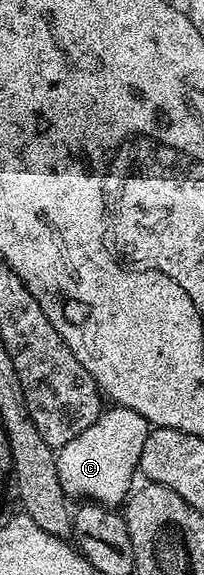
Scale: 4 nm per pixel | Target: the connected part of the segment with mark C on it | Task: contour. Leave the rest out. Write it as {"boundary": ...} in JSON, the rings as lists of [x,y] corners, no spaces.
{"boundary":[[[108,406],[89,429],[77,433],[73,441],[58,448],[55,465],[64,495],[80,495],[80,500],[104,505],[122,504],[136,482],[148,430],[148,421],[141,413],[128,407]]]}

